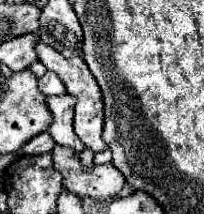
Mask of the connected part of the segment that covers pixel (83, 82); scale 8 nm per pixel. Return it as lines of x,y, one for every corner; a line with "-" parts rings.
38,43
36,45
36,53
38,53
38,59
46,65
48,71
54,71
62,83
66,85
66,91
70,95
74,95
78,99
76,103
76,115
74,115
74,131
76,135
80,137
80,141
90,147
92,151
102,151
106,149
106,143
102,139
102,125
104,125
104,101
102,101
102,93
100,93
100,87
96,85
96,79
92,77
88,65
84,63
82,57
72,57
72,59
64,59
60,53
56,53
56,49
44,45
44,43

